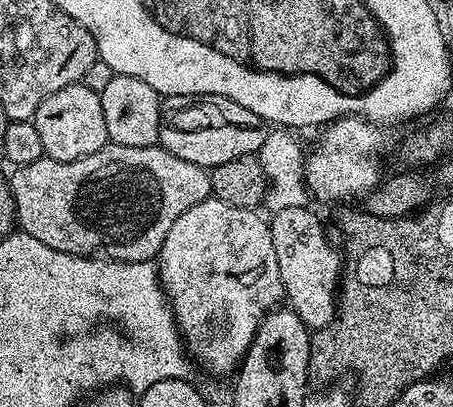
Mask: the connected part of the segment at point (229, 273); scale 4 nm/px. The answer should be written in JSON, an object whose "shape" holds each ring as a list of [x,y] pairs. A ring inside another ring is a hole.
{"shape":[[[208,197],[193,205],[193,209],[185,209],[185,213],[173,221],[173,229],[165,233],[165,241],[157,256],[159,284],[167,295],[175,315],[175,326],[179,328],[184,344],[196,360],[199,358],[209,370],[219,375],[230,376],[238,368],[251,348],[261,321],[276,310],[284,298],[271,224],[259,213],[255,209],[237,209],[237,205],[225,205],[225,201]]]}

